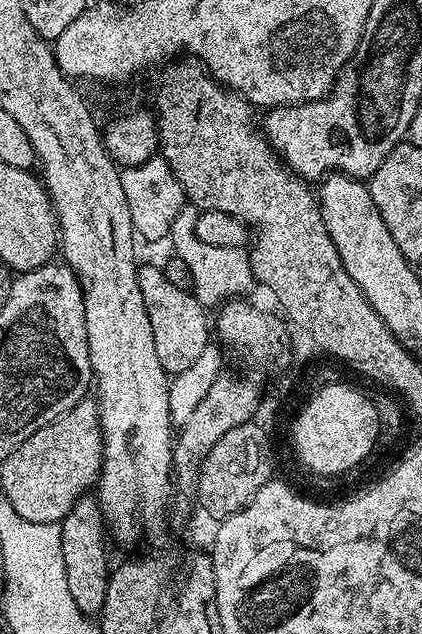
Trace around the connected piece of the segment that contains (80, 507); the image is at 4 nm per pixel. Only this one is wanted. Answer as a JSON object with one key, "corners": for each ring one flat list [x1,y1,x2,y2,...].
{"corners":[[93,496,80,498,73,511,62,522,61,547,63,548,63,564,67,572,67,588,75,604,86,615,100,615,103,608,103,600,107,596,107,584,111,573,111,561,105,555,105,534,107,538,107,526,103,521,101,507,98,499]]}

